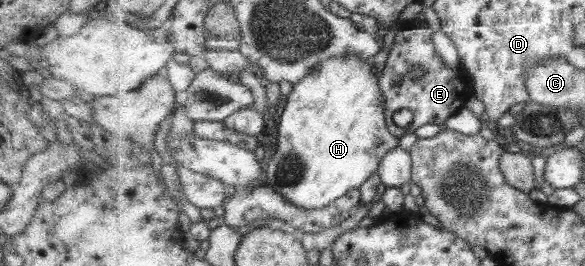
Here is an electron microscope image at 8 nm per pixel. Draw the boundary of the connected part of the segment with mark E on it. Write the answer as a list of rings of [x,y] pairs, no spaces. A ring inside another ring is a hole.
[[[406,24],[395,35],[394,46],[388,55],[386,67],[381,72],[380,86],[383,95],[386,95],[386,122],[395,137],[415,133],[419,127],[427,123],[446,125],[446,121],[452,115],[457,115],[466,107],[466,103],[476,96],[464,71],[443,63],[443,59],[435,51],[433,32],[431,27],[424,24]],[[413,68],[423,69],[424,75],[410,79],[410,71]],[[405,108],[413,113],[413,120],[408,127],[401,128],[393,123],[393,115],[395,111]]]

